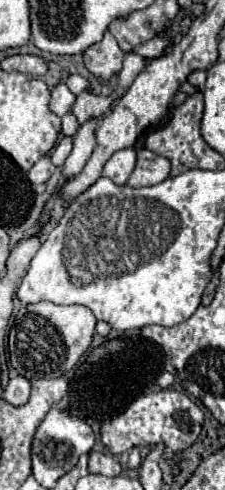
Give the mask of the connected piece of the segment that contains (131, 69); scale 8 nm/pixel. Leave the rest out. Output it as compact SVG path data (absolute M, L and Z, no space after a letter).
M130 53L124 57L124 67L122 71L118 73L118 89L116 89L116 97L120 97L128 87L130 83L136 79L136 75L146 67L144 65L144 57L142 55L136 55L136 53Z

